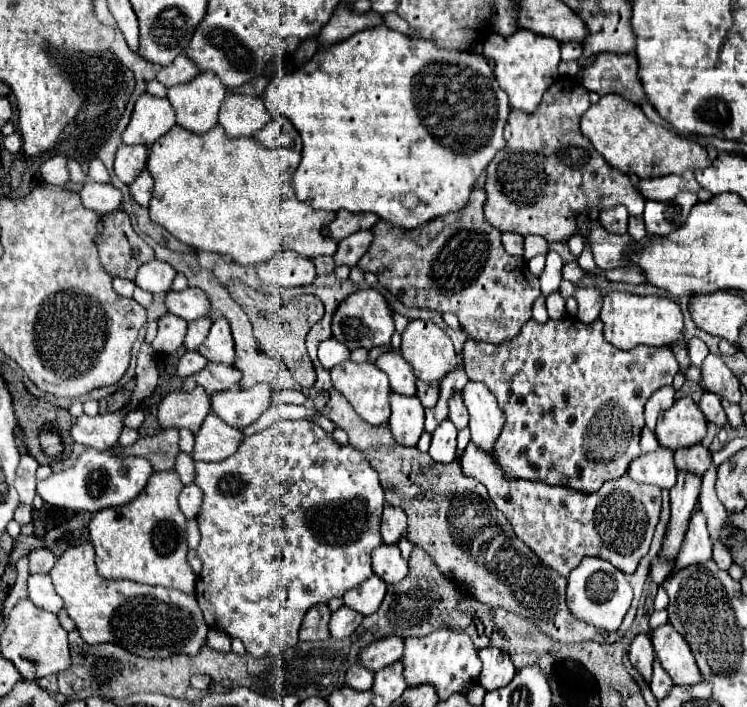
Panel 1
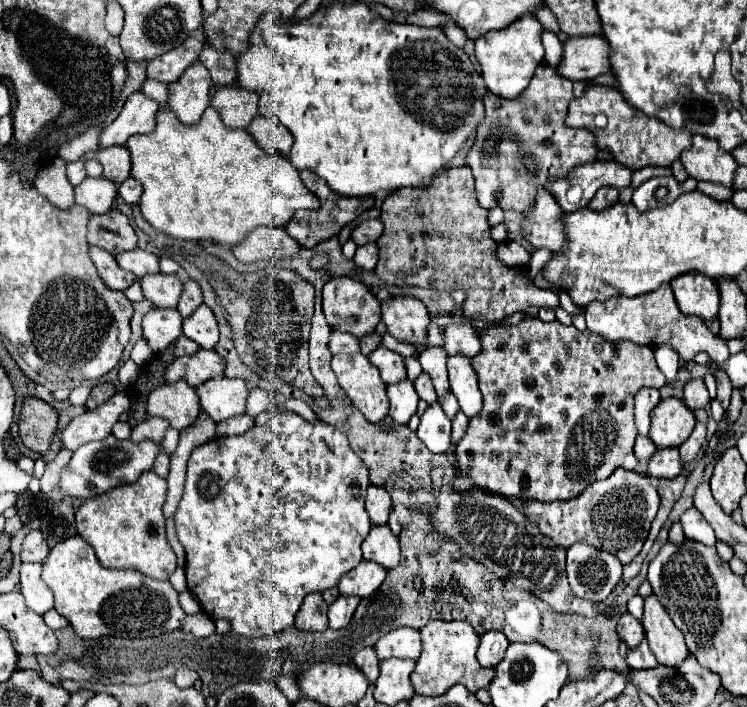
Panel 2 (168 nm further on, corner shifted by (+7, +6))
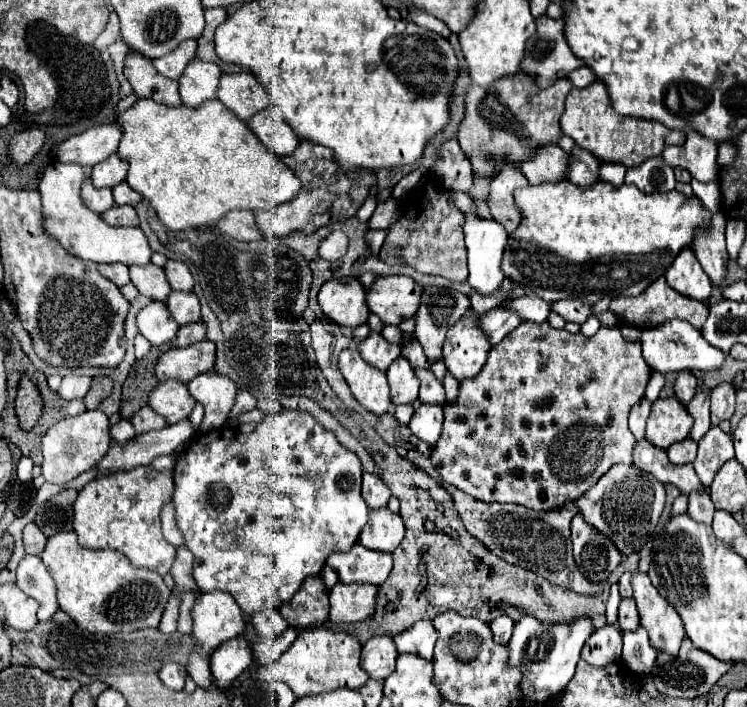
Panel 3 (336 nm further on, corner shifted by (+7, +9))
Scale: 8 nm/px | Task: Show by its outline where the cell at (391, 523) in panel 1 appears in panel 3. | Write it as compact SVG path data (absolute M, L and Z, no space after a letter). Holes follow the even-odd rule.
M363 473L363 499L369 509L387 507L389 497L391 497L391 491L381 481L381 477L371 475L371 473Z

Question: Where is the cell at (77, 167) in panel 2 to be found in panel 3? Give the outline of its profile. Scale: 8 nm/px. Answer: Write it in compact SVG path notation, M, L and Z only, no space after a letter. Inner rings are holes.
M53 163L45 169L45 175L39 183L43 215L45 215L45 229L51 233L59 243L73 255L93 261L93 263L123 263L131 265L149 265L151 263L151 247L139 227L109 227L101 221L101 217L89 211L79 197L79 189L85 175L83 169L75 163Z

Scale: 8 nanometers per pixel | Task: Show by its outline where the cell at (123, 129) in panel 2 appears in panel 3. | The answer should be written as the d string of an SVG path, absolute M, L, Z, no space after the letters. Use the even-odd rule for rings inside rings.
M117 121L91 127L61 143L59 161L77 163L81 167L85 165L93 167L105 161L105 157L117 153L121 135L123 135L123 127Z

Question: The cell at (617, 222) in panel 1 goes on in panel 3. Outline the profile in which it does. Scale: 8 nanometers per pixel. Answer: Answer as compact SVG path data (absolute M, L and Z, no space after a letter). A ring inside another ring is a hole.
M577 149L571 153L571 167L569 167L569 181L579 185L581 189L589 189L591 185L599 183L599 159L585 149Z

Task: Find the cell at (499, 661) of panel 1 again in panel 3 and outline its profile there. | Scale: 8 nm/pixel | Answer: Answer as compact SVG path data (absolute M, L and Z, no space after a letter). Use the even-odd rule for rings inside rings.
M497 617L491 623L491 631L493 631L493 641L497 645L507 645L511 631L513 631L513 621L509 617Z

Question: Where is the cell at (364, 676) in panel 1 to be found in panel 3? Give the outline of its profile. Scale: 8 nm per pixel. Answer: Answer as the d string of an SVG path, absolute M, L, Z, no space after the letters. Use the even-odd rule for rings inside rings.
M381 635L369 639L361 649L361 667L371 679L383 681L395 669L397 649L391 637Z

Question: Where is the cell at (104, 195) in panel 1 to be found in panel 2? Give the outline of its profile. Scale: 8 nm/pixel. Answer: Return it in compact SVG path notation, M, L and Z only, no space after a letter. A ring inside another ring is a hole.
M85 178L75 188L75 202L89 214L105 214L111 210L117 196L117 186L103 178Z

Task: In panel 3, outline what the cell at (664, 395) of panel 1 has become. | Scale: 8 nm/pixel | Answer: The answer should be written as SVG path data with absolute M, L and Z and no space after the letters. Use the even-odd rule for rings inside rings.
M643 397L643 401L635 403L629 413L629 429L637 441L641 441L645 437L645 419L649 415L649 409L651 409L651 401Z

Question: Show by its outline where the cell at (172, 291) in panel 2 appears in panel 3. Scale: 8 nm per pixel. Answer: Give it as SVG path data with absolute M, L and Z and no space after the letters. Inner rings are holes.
M145 265L145 267L129 267L131 283L139 289L141 295L153 301L167 301L171 293L171 285L167 285L167 277L161 267Z

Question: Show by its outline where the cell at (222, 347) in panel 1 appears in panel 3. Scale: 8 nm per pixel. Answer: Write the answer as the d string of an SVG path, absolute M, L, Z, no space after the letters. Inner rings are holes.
M173 291L167 299L167 307L179 325L201 323L201 305L195 293Z

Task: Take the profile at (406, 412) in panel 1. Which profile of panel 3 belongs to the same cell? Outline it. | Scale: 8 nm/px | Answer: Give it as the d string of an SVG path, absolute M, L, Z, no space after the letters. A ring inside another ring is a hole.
M399 357L387 369L387 381L391 387L393 405L411 405L419 395L419 379L415 377L407 359Z

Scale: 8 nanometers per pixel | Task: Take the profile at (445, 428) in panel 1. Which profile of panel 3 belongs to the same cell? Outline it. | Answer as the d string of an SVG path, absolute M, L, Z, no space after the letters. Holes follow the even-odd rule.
M421 405L415 411L409 429L421 441L433 447L435 441L439 441L439 433L443 431L443 405Z

